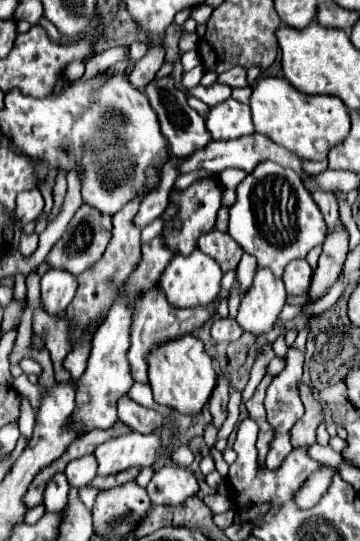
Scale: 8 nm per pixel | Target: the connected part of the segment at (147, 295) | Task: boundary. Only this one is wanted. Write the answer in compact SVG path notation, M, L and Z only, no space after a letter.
M157 285L141 291L135 301L133 301L133 317L131 317L131 345L129 345L129 351L127 351L127 361L129 361L129 367L131 367L131 375L133 375L133 381L135 383L149 383L149 377L147 377L147 355L161 347L163 343L167 341L173 341L173 339L179 339L183 335L191 335L195 329L201 329L215 313L217 313L217 305L221 299L229 301L231 297L231 291L221 291L217 299L213 299L211 303L203 305L203 307L175 307L167 301L167 297L163 295L163 289Z

